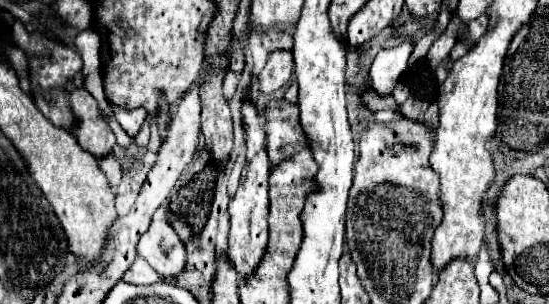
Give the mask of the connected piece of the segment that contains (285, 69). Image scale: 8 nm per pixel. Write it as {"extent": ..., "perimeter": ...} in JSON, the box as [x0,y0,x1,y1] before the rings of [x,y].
{"extent":[259,49,295,93],"perimeter":[[[275,49],[267,59],[267,65],[259,73],[259,91],[273,93],[285,83],[289,83],[293,65],[295,63],[293,63],[291,49]]]}

